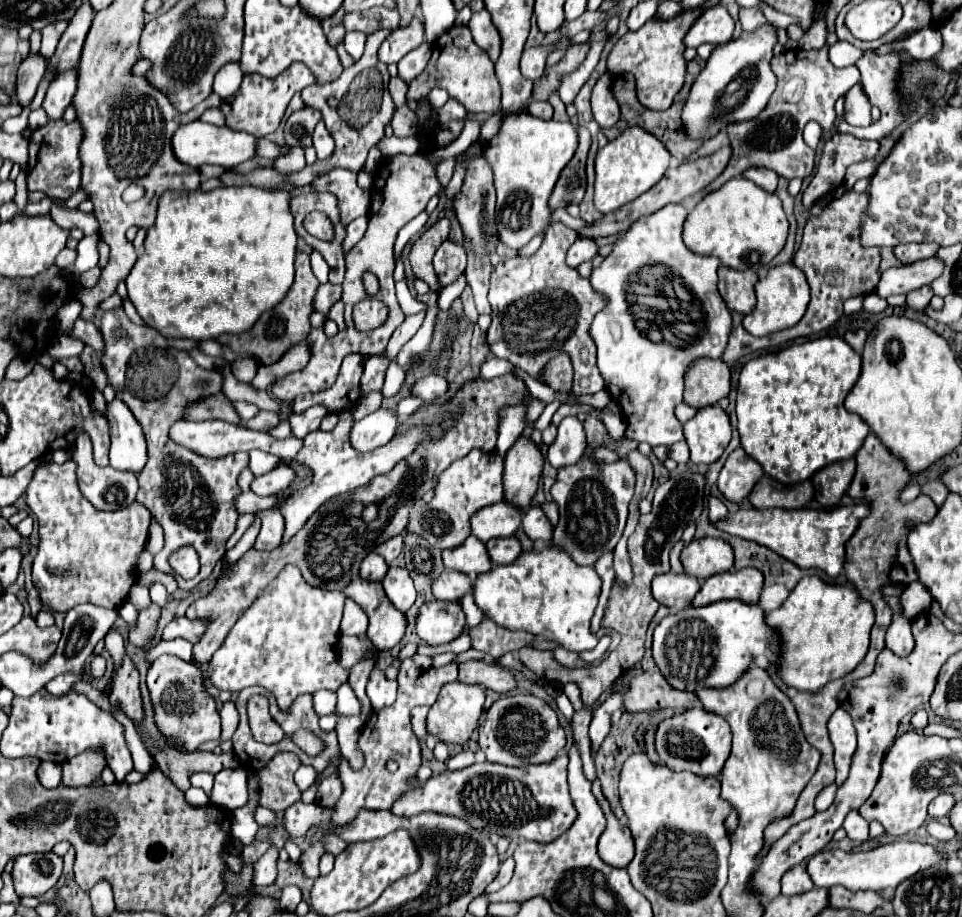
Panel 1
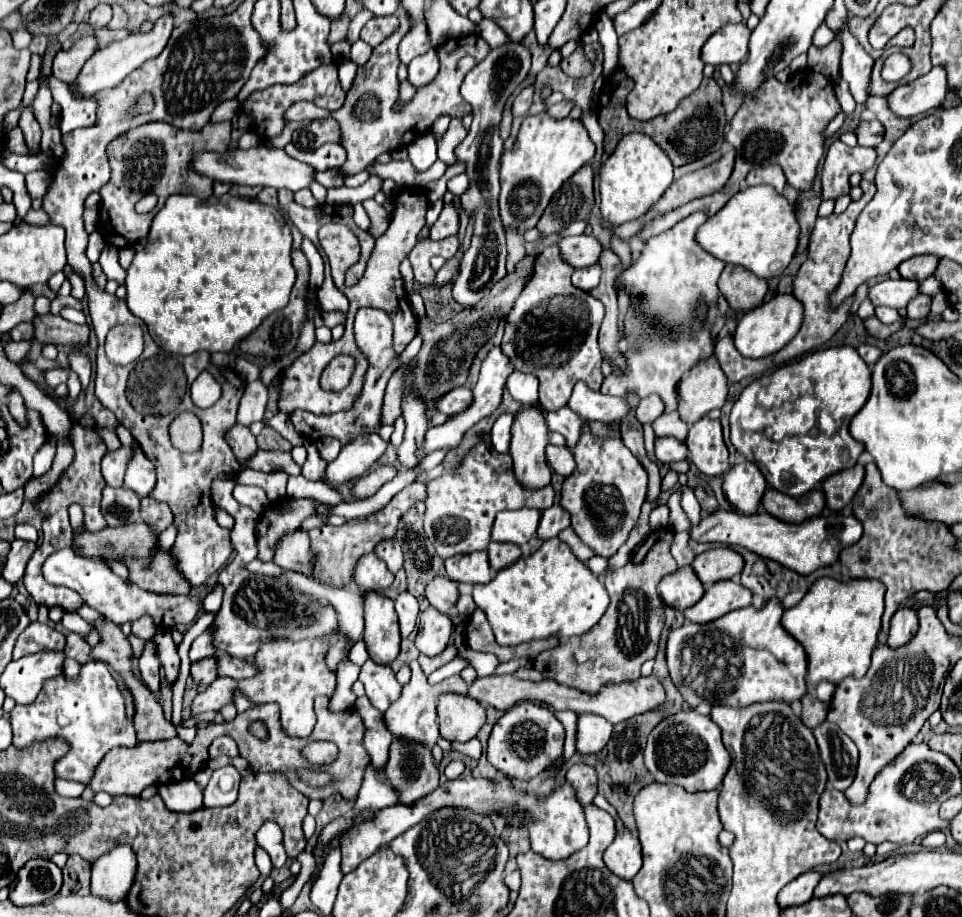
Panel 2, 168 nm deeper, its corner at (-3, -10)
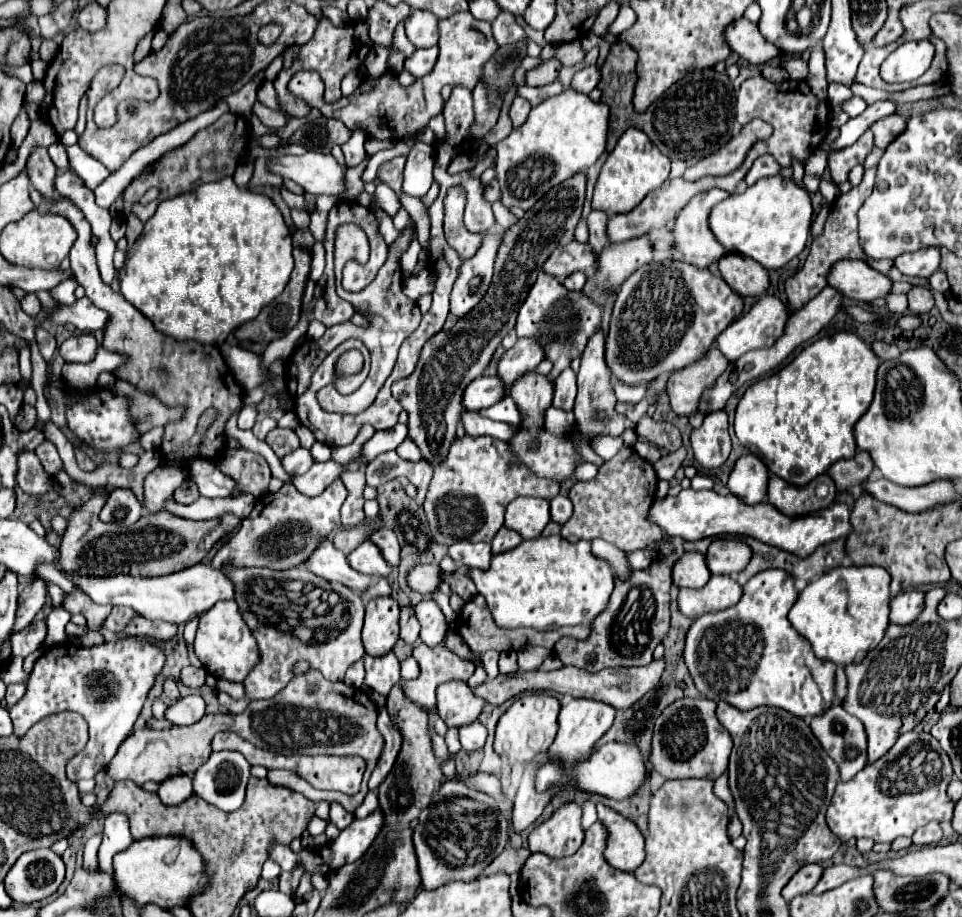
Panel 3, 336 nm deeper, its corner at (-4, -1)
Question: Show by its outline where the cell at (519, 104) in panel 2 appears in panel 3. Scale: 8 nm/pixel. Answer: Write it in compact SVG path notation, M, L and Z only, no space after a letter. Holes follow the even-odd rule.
M514 98L512 106L510 106L510 120L512 120L512 128L520 128L530 112L530 102L524 98Z

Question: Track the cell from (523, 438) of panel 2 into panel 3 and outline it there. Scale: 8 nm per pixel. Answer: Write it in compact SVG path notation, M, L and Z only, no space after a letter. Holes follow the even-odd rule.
M534 370L520 376L510 386L510 396L524 414L522 428L538 430L538 426L544 426L544 410L552 404L552 388L548 376Z

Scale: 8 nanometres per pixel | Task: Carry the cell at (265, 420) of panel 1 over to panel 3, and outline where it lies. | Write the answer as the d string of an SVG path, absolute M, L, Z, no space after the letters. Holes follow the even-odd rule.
M274 428L268 436L266 436L268 446L276 452L278 458L284 458L286 454L294 452L296 448L300 448L300 440L294 434L294 430L284 430L284 428Z

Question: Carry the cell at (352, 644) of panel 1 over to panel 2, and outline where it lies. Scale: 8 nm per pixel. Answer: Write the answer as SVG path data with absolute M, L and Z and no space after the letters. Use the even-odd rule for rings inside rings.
M367 659L361 665L359 681L365 685L365 693L373 707L377 707L381 713L387 711L391 703L395 703L401 695L401 685L395 679L395 673L389 665L379 665L371 659Z

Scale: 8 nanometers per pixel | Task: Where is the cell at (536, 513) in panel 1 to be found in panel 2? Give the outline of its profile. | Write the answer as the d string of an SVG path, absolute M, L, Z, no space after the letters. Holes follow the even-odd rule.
M555 503L553 507L549 507L549 509L543 511L541 521L539 521L539 529L537 529L537 537L539 537L541 541L553 539L553 537L557 537L565 527L569 527L569 513Z

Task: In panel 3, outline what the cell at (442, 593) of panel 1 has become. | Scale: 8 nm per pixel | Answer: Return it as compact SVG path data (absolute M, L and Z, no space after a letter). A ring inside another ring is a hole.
M418 564L412 570L408 570L406 582L412 590L420 594L432 594L434 590L438 590L438 584L440 584L438 570L440 566L434 566L434 564Z

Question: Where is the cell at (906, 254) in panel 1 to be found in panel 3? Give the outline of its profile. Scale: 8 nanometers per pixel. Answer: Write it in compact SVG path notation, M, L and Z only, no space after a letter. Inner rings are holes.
M922 248L918 252L900 254L894 260L896 268L906 276L920 276L930 278L934 270L940 266L940 250L938 248Z

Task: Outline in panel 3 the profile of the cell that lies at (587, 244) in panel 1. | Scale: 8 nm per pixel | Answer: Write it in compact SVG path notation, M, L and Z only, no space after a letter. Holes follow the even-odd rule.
M578 272L578 274L572 274L570 278L566 278L564 280L564 286L568 288L568 290L582 290L582 286L584 286L584 282L586 282L586 272Z

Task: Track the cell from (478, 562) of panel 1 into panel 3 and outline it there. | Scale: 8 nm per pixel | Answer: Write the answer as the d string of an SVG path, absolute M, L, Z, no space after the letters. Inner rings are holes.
M456 542L448 548L448 554L452 560L462 562L468 568L480 568L486 570L486 566L490 566L490 544L486 542Z

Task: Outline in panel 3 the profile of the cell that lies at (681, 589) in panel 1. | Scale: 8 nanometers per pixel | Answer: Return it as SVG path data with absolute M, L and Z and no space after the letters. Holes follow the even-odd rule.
M684 552L674 564L672 582L680 588L702 588L710 580L706 556L702 552Z

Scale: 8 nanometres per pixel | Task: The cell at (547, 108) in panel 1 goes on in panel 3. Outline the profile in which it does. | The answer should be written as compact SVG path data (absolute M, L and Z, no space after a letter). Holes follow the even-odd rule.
M590 64L574 74L572 86L582 92L592 92L598 86L598 82L600 82L600 68L598 64Z

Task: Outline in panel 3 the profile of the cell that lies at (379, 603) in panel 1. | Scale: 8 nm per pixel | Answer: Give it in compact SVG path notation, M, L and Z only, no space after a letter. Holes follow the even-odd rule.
M374 598L366 604L362 642L368 656L388 654L398 640L398 602L394 598Z

